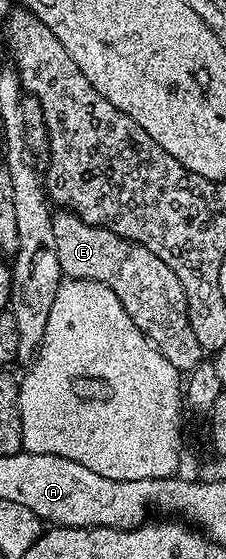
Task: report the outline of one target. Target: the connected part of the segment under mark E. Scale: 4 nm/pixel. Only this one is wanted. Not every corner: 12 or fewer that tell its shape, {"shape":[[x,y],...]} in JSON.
{"shape":[[75,213],[52,235],[67,278],[116,291],[172,367],[204,359],[186,292],[148,247]]}

